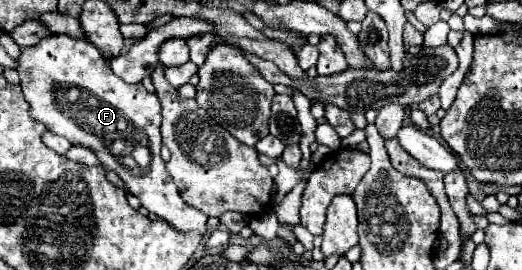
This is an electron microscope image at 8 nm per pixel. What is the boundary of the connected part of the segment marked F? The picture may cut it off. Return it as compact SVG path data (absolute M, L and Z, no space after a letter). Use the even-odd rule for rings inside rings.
M55 34L43 38L37 46L21 48L17 72L33 120L45 124L53 134L67 138L73 146L93 150L103 168L115 170L129 192L141 198L141 204L149 212L165 218L175 230L207 234L207 216L183 202L175 182L165 172L165 162L159 156L161 104L141 82L123 82L111 72L109 62L95 44L65 34ZM137 150L145 152L137 156Z

